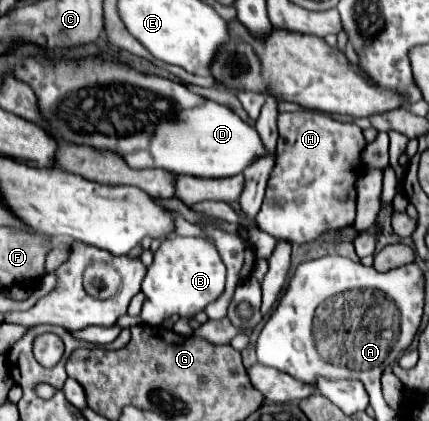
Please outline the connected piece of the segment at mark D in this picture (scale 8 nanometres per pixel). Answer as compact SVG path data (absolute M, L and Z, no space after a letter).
M26 59L16 67L16 79L24 79L28 85L32 85L44 117L48 117L48 123L66 141L80 145L100 145L100 149L116 149L134 169L160 167L176 175L222 179L242 173L248 165L252 165L252 161L268 153L258 131L244 123L228 107L194 95L182 83L156 75L142 75L128 65L102 63L98 59L86 59L80 63L60 61L50 65L46 59Z

